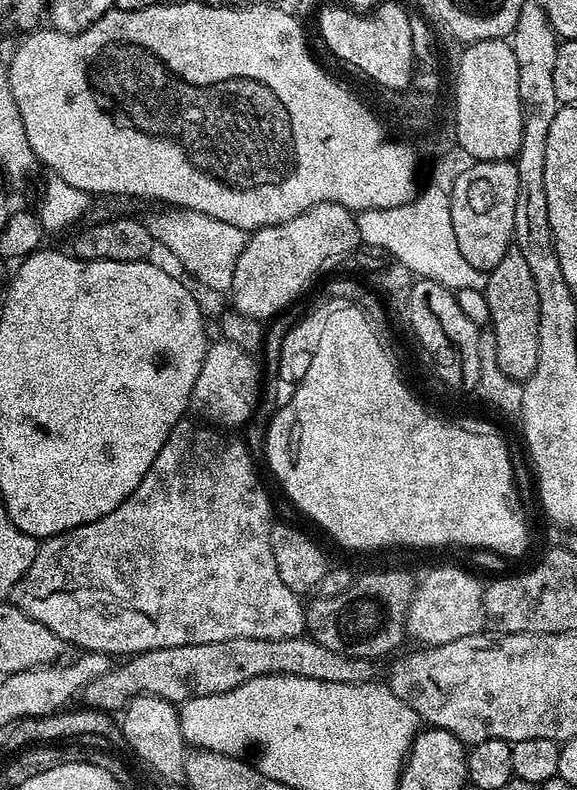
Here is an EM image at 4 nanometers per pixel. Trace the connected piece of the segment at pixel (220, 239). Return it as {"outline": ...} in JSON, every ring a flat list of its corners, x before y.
{"outline":[[186,208,177,210,160,210,146,223,153,241,157,245,165,244,176,255,176,260,204,288,212,292,231,293,234,266,238,266,238,258,246,246,249,233,238,226,230,226,230,222,222,222,218,218,210,218,201,212,189,212]]}

